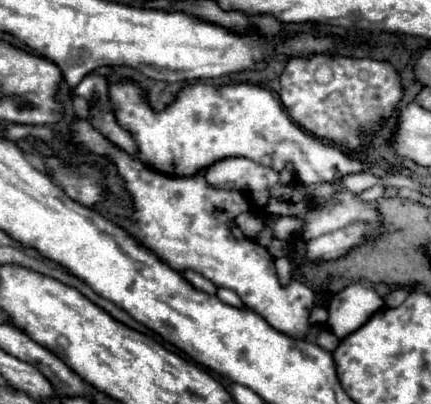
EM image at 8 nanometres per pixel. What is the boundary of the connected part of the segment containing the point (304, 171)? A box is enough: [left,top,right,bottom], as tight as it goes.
[109,82,371,184]

